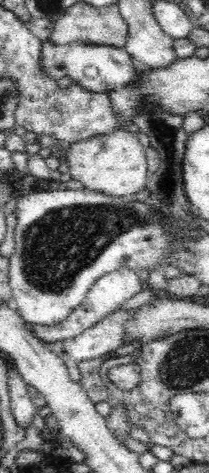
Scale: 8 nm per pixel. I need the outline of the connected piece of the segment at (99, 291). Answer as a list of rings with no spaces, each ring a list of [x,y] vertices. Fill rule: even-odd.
[[[122,267],[117,271],[107,271],[107,275],[99,277],[92,283],[91,289],[85,296],[84,301],[61,323],[53,326],[37,326],[30,325],[30,331],[37,337],[41,342],[47,345],[51,343],[59,343],[59,341],[65,341],[65,339],[72,339],[81,335],[85,329],[92,327],[95,323],[101,321],[117,310],[125,301],[134,297],[140,291],[145,289],[145,285],[141,279],[137,277],[135,271],[128,269],[128,267]]]

